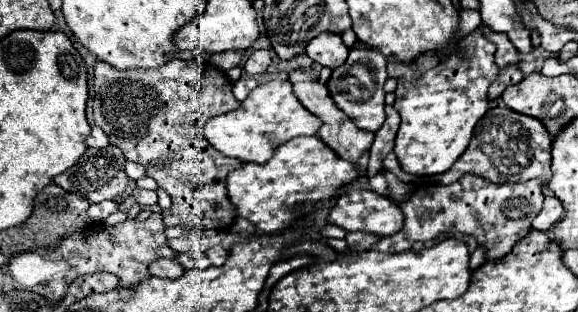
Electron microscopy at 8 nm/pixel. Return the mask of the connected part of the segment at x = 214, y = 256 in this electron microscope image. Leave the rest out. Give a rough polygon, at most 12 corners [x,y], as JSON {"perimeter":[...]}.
{"perimeter":[[217,245],[207,251],[211,265],[223,265],[227,247]]}

